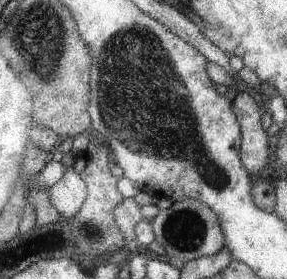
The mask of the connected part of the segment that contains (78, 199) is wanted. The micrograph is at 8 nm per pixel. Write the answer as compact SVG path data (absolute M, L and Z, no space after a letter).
M69 167L63 177L48 190L51 202L58 207L62 219L71 220L89 196L86 181L74 167Z

